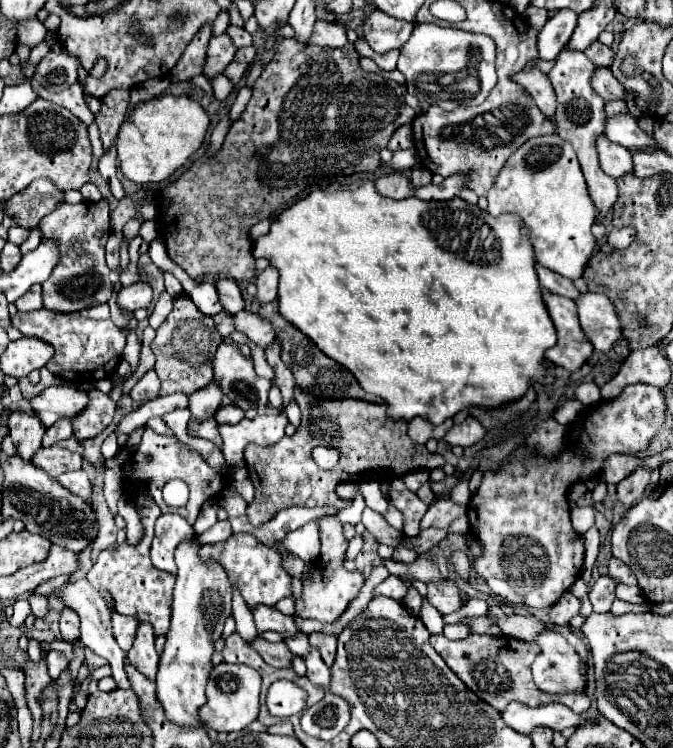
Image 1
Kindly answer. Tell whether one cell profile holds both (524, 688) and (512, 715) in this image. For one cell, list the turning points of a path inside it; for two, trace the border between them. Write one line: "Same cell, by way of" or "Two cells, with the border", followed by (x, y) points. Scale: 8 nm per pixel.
Two cells, with the border (501, 712), (504, 712), (504, 709), (513, 702), (523, 703), (528, 707), (539, 707), (548, 703), (558, 702), (567, 705), (574, 713), (582, 714)

